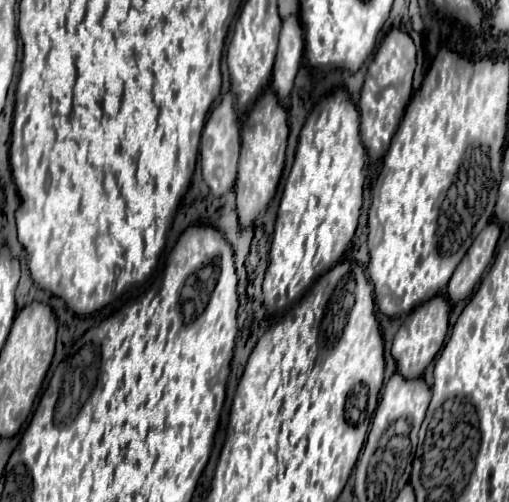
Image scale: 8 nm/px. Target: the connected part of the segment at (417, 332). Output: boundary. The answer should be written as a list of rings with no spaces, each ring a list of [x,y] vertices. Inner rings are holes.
[[[437,296],[433,298],[433,302],[425,302],[425,306],[419,306],[417,310],[413,310],[413,314],[405,318],[405,322],[401,324],[393,340],[391,354],[397,362],[397,372],[407,380],[421,378],[425,368],[433,362],[437,352],[441,350],[447,330],[449,330],[449,302],[445,298]]]

